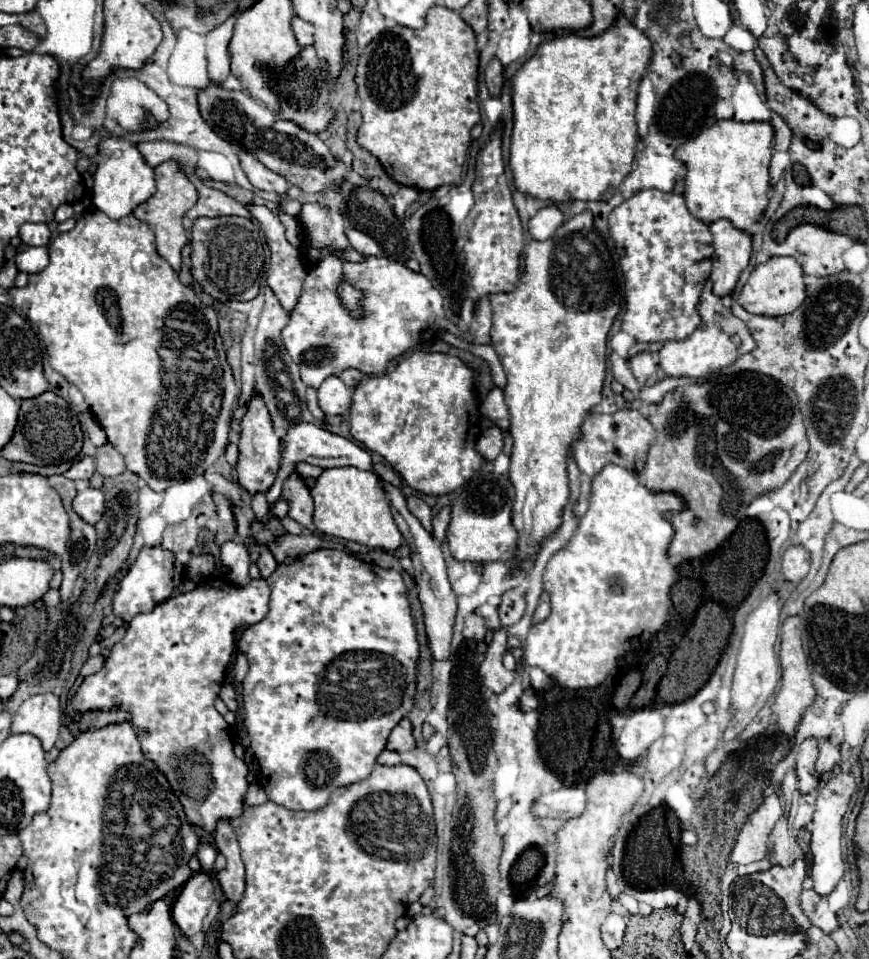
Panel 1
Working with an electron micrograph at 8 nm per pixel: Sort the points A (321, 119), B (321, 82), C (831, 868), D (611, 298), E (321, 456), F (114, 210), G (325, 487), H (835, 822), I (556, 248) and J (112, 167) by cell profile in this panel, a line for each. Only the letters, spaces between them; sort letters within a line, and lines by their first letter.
A B
C H
D I
E
F J
G

